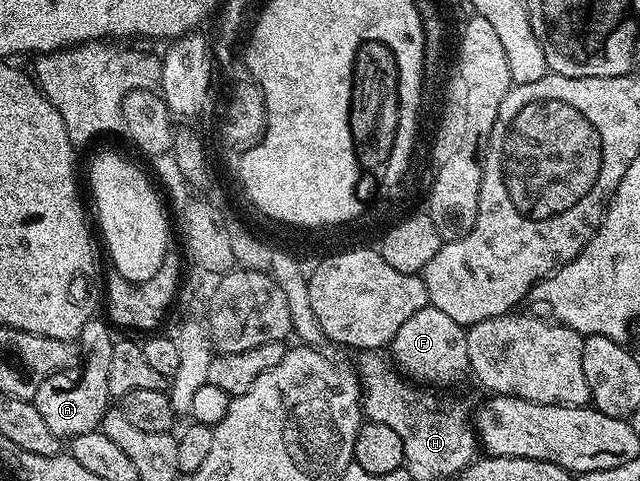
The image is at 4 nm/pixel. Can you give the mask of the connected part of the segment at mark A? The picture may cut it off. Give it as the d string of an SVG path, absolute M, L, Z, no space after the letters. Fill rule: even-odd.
M94 316L87 324L83 324L83 332L79 345L83 351L79 365L72 370L61 370L53 374L35 392L31 399L33 407L43 416L43 424L55 432L62 440L72 440L75 436L83 436L83 432L91 432L102 425L105 409L111 405L107 392L107 372L111 369L111 348L115 334L108 321Z

